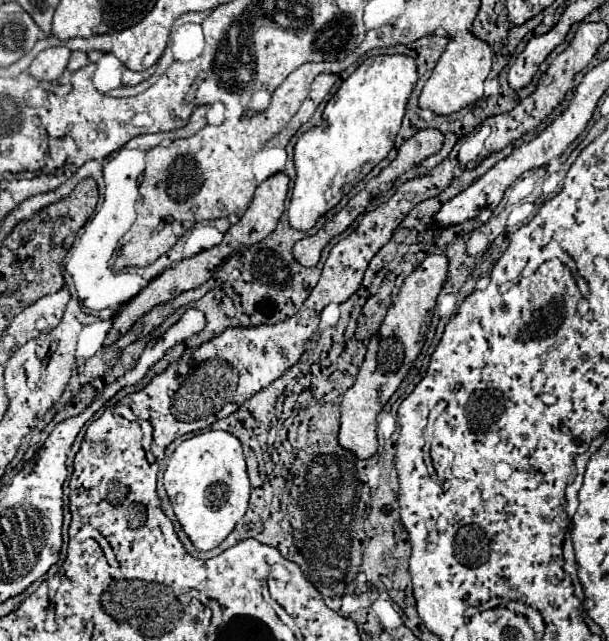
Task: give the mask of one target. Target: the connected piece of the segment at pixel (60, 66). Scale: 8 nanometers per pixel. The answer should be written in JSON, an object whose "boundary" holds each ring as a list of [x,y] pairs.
{"boundary":[[[67,47],[45,49],[35,57],[35,61],[29,67],[29,73],[37,81],[57,81],[69,63],[69,55],[71,51]]]}

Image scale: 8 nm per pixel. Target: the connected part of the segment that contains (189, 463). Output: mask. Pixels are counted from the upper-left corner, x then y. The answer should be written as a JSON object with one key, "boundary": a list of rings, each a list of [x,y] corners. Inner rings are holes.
{"boundary":[[[203,431],[185,439],[169,459],[163,485],[193,547],[197,551],[215,549],[247,511],[249,477],[239,439],[227,431]]]}

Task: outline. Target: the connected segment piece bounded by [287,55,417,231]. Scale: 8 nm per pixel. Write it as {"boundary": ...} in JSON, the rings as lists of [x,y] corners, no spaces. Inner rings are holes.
{"boundary":[[[373,55],[373,57],[367,57],[367,59],[341,83],[341,87],[339,87],[337,93],[327,101],[325,111],[323,111],[323,119],[325,119],[327,127],[313,127],[313,129],[309,129],[309,131],[303,133],[303,135],[297,139],[297,143],[295,143],[295,155],[293,155],[293,163],[295,163],[295,183],[293,183],[291,203],[289,203],[289,211],[287,211],[287,213],[289,213],[289,225],[291,225],[293,229],[309,231],[309,229],[317,223],[317,219],[319,219],[321,215],[325,215],[329,209],[333,209],[333,207],[343,199],[347,185],[349,185],[349,189],[351,189],[351,181],[353,181],[355,177],[357,177],[357,181],[363,179],[379,161],[383,161],[383,159],[389,155],[389,151],[393,149],[393,141],[395,141],[395,137],[397,137],[397,131],[399,131],[399,127],[401,127],[401,119],[403,119],[403,113],[405,113],[407,99],[409,99],[409,95],[411,95],[415,83],[417,83],[417,65],[415,65],[415,61],[413,61],[411,57],[407,57],[407,55]]]}

